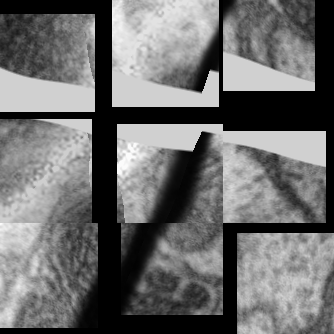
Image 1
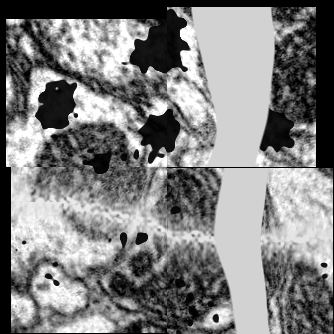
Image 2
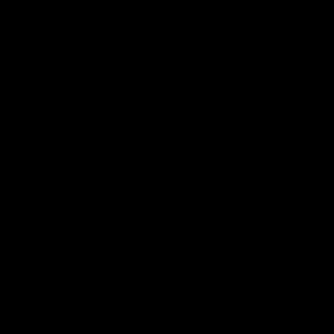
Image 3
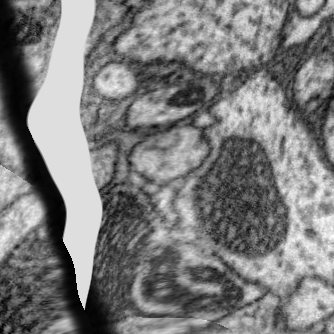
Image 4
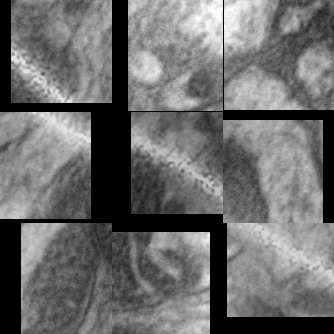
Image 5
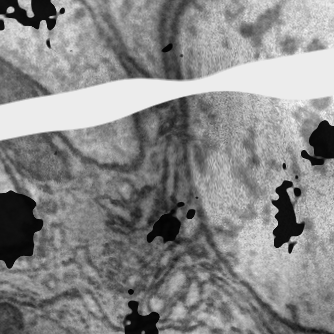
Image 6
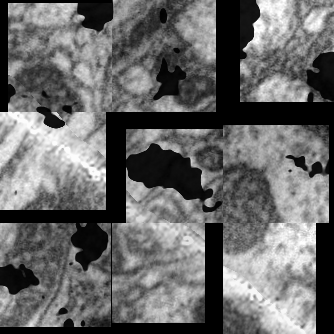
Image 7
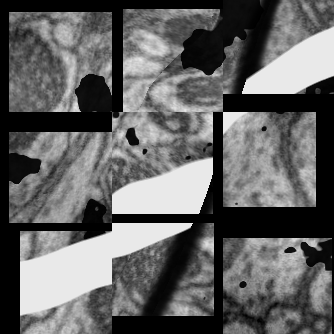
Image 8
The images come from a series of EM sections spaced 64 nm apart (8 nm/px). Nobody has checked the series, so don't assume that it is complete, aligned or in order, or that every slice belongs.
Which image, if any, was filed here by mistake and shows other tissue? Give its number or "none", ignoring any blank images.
6

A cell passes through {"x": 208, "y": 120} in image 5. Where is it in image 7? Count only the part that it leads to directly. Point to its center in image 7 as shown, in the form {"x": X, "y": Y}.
{"x": 208, "y": 159}

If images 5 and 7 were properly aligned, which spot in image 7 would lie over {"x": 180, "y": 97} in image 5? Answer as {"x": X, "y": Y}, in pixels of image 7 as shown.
{"x": 165, "y": 106}

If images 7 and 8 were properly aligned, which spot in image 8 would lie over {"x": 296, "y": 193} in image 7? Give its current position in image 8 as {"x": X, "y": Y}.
{"x": 246, "y": 168}

